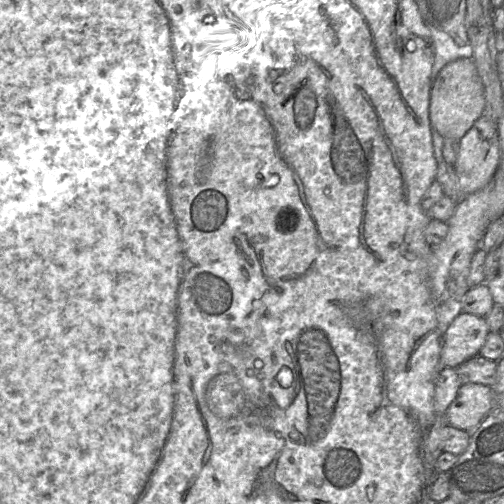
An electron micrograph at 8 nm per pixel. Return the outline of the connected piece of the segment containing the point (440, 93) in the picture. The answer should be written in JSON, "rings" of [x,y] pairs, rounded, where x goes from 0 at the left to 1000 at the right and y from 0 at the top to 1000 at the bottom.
{"rings":[[[911,115],[885,125],[857,157],[851,236],[859,258],[879,274],[911,278],[938,244],[958,228],[960,173],[937,115]]]}

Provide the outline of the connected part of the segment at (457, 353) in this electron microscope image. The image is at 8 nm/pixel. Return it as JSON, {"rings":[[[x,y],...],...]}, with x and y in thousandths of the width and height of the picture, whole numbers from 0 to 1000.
{"rings":[[[909,623],[879,665],[875,728],[905,730],[948,704],[970,659],[962,629]]]}

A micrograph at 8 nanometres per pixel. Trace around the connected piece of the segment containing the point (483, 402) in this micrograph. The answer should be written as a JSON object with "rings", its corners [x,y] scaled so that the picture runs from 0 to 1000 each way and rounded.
{"rings":[[[950,760],[917,762],[883,823],[893,845],[937,857],[982,810],[972,766]]]}

